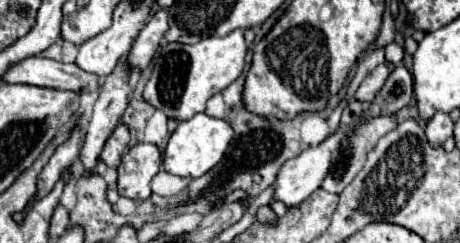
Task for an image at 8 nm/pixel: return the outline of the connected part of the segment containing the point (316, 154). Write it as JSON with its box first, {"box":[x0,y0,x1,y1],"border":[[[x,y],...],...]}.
{"box":[273,129,349,207],"border":[[[337,129],[317,147],[307,147],[301,155],[283,163],[277,175],[277,187],[273,199],[283,201],[287,207],[303,203],[313,191],[317,191],[329,173],[329,163],[333,151],[341,147],[341,139],[345,139],[349,131]]]}

